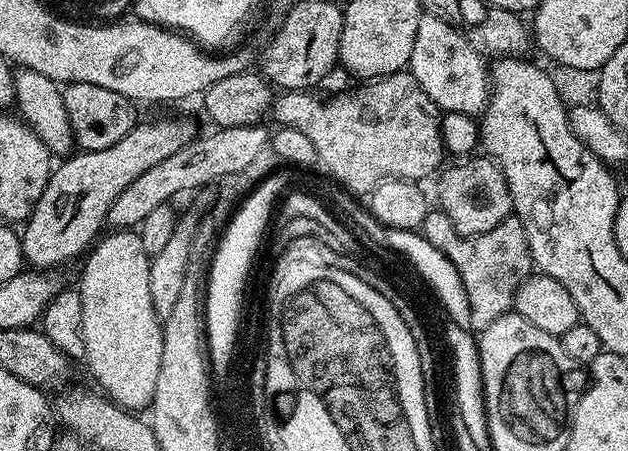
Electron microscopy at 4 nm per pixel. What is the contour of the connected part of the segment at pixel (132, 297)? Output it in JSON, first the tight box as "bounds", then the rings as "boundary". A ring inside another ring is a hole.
{"bounds":[78,231,164,411],"boundary":[[[112,231],[101,236],[99,240],[91,246],[86,260],[83,262],[84,274],[80,277],[78,288],[82,299],[82,335],[86,339],[86,355],[83,360],[88,364],[88,369],[92,372],[92,377],[105,389],[103,392],[121,409],[129,411],[147,410],[154,399],[154,391],[158,387],[158,371],[162,367],[162,343],[164,342],[164,326],[162,318],[154,311],[154,302],[150,299],[150,267],[152,266],[148,253],[142,247],[142,239],[136,231]]]}

